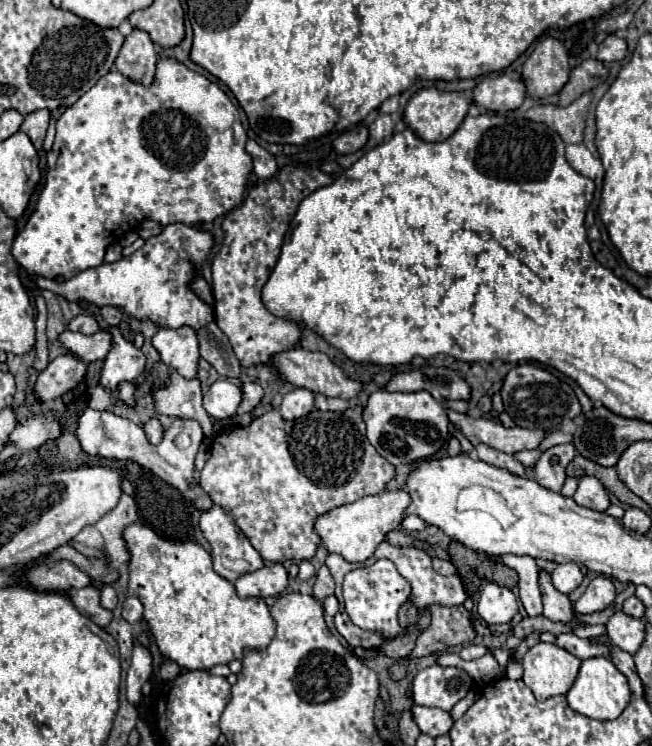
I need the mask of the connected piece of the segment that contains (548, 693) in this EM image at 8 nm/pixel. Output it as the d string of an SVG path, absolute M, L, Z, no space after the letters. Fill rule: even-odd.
M538 643L522 657L522 681L532 689L538 701L566 693L580 669L580 659L556 647L554 643Z

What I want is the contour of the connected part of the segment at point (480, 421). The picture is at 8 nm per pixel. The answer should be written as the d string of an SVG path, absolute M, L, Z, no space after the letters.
M446 409L446 415L448 415L450 423L456 425L474 447L484 443L484 445L496 447L498 451L504 451L508 455L516 455L524 449L538 449L542 439L548 433L556 431L556 427L552 427L552 429L524 429L524 427L506 429L498 421L484 419L484 417L474 419L474 417L458 413L454 409Z

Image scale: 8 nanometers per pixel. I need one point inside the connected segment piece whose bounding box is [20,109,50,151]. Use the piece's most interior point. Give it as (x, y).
(35, 125)

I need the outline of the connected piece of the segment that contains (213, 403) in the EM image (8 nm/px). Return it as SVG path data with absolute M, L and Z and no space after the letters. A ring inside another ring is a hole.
M218 379L210 385L208 393L204 395L204 409L214 419L228 419L236 413L242 401L242 391L236 383L228 379Z

